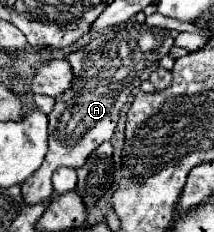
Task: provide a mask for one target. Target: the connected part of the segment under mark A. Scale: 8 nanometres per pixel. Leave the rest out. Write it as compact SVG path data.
M129 20L123 26L93 38L85 48L67 56L67 62L73 66L75 80L71 90L55 100L57 104L49 114L49 150L41 168L21 184L21 196L27 206L41 204L53 196L51 176L59 166L81 168L97 146L111 140L119 112L125 106L131 90L159 68L159 60L169 52L171 46L173 38L167 34L167 30L149 28L147 24Z

